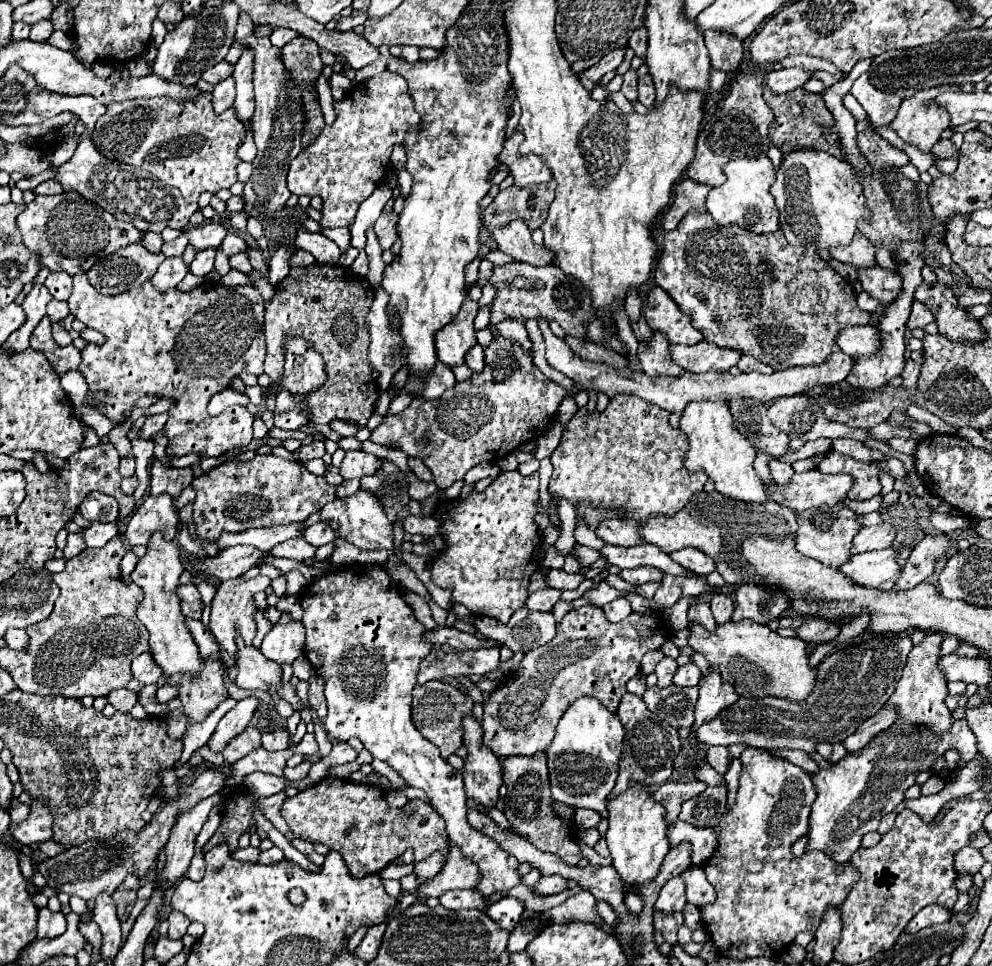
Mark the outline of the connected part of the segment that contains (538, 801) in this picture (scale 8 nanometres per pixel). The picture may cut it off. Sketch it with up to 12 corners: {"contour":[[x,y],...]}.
{"contour":[[547,754],[505,758],[505,816],[539,850],[581,860],[549,808]]}

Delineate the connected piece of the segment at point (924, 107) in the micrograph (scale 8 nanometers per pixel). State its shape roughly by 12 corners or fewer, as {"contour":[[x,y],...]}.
{"contour":[[937,86],[905,98],[889,126],[925,154],[949,128]]}

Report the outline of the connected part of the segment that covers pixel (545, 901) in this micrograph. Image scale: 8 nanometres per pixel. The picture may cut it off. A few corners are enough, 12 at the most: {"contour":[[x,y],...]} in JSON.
{"contour":[[519,884],[508,896],[519,899],[525,910],[541,913],[562,904],[581,892],[571,890],[549,896],[536,895],[530,887]]}

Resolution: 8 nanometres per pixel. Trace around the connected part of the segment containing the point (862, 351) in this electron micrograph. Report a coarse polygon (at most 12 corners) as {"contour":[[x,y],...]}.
{"contour":[[875,326],[839,332],[839,348],[849,356],[869,356],[883,340]]}

